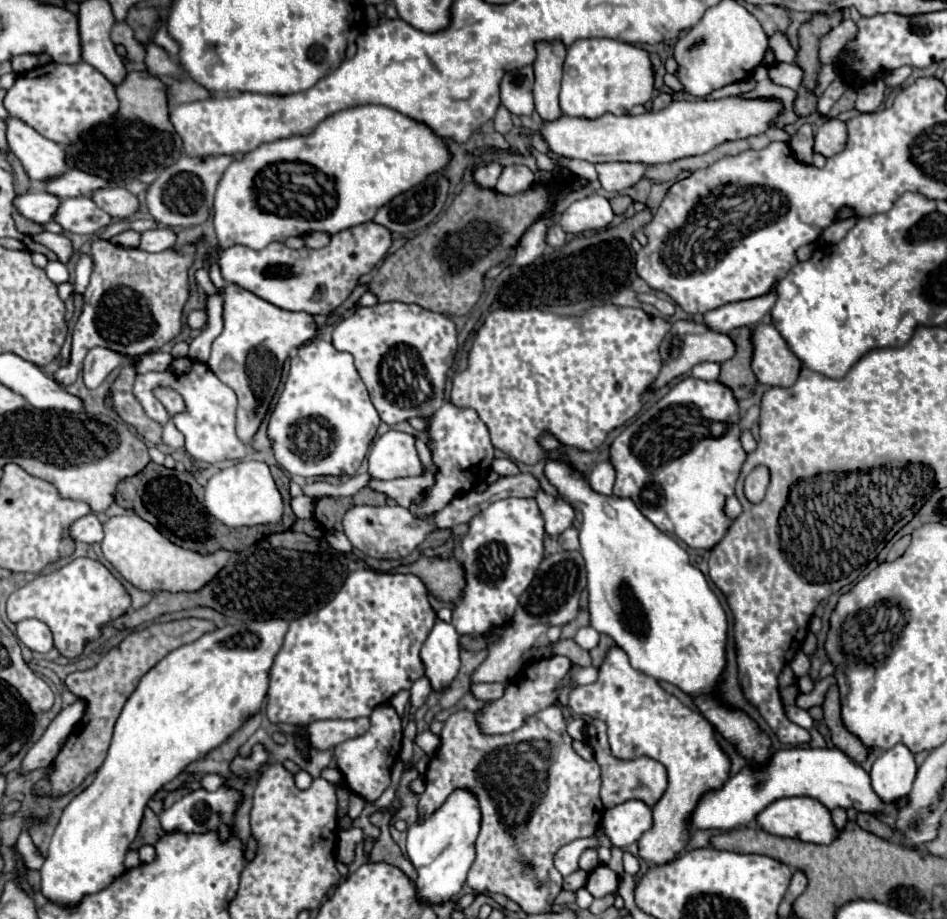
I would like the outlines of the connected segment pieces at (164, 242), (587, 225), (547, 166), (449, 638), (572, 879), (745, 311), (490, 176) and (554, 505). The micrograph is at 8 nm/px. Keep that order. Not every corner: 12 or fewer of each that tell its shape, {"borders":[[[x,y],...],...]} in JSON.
{"borders":[[[170,229],[140,233],[140,249],[160,253],[174,247],[176,233]],[[602,195],[574,201],[562,215],[566,233],[604,229],[614,219]],[[530,147],[532,156],[539,164],[538,169],[552,171],[556,163],[547,154]],[[436,619],[420,651],[432,689],[460,669],[456,629]],[[582,869],[564,877],[564,889],[578,891],[586,885],[588,873]],[[770,297],[738,301],[704,313],[718,333],[754,327],[774,305]],[[496,161],[478,167],[474,179],[478,185],[494,189],[502,165]],[[542,489],[536,501],[546,533],[558,537],[572,527],[574,509]]]}

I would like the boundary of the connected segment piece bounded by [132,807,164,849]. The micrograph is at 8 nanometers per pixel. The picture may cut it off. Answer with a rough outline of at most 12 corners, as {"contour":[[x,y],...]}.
{"contour":[[148,807],[132,849],[154,845],[162,837],[156,813]]}

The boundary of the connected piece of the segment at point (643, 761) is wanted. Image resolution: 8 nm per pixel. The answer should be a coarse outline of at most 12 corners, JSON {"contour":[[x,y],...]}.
{"contour":[[590,721],[586,743],[602,769],[606,809],[638,799],[654,807],[666,767],[650,757],[620,761],[606,723]]}

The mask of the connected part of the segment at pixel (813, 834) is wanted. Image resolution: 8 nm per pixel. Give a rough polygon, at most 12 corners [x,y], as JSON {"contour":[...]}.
{"contour":[[786,797],[758,813],[766,833],[828,845],[830,811],[812,797]]}

